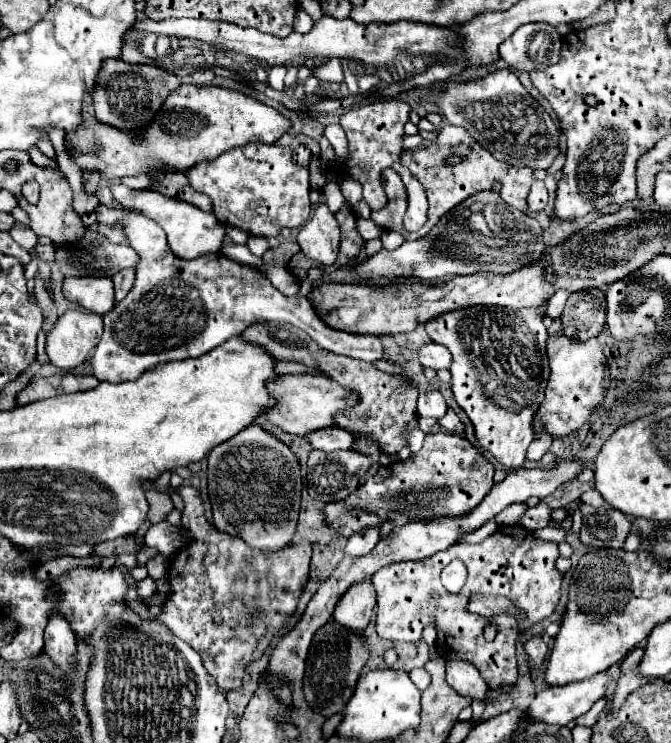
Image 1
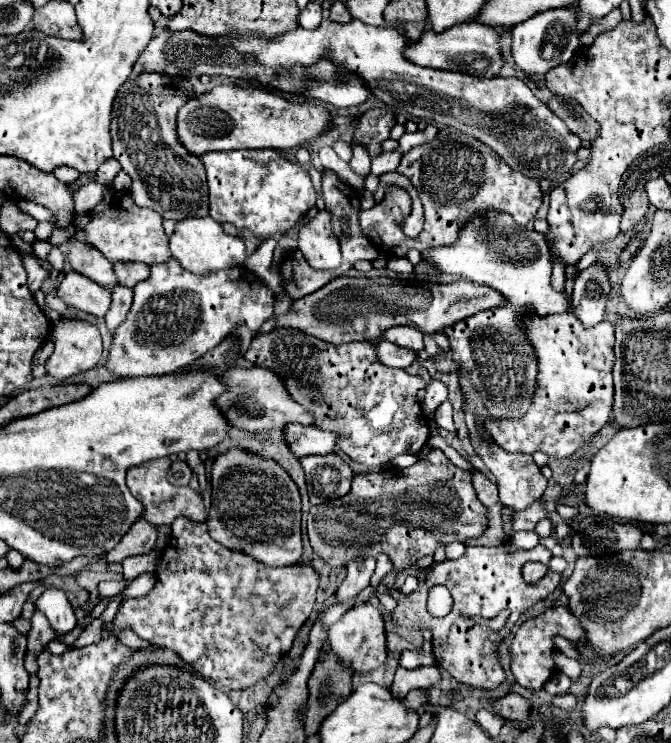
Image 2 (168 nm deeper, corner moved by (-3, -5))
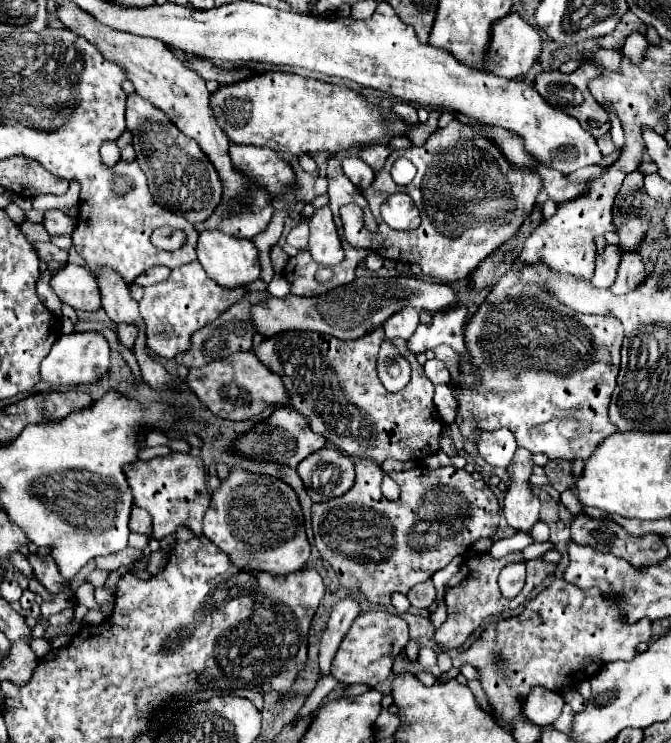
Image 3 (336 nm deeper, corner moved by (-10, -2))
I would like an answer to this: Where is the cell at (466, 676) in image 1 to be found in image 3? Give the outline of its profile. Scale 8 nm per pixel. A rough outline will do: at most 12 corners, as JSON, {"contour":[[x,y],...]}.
{"contour":[[535,687],[523,713],[549,727],[565,701],[557,691]]}

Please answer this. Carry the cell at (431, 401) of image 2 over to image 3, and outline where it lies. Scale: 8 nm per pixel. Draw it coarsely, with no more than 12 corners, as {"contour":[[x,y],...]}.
{"contour":[[439,359],[425,363],[425,375],[435,385],[449,383],[447,367]]}

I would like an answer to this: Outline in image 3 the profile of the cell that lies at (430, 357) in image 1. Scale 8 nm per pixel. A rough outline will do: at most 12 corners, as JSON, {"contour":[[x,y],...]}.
{"contour":[[403,307],[383,323],[389,339],[407,339],[419,325],[419,311]]}

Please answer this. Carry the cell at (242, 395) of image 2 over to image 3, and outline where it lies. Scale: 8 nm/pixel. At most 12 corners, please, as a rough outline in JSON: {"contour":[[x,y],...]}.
{"contour":[[255,353],[189,369],[217,417],[243,421],[291,405]]}

